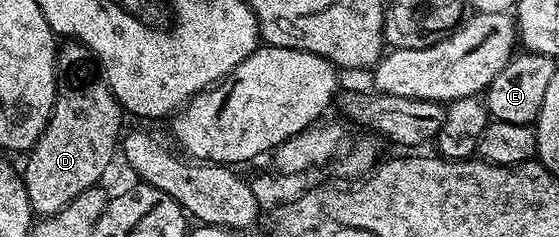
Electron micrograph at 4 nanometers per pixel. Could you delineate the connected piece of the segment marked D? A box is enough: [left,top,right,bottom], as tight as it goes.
[21,42,124,217]

